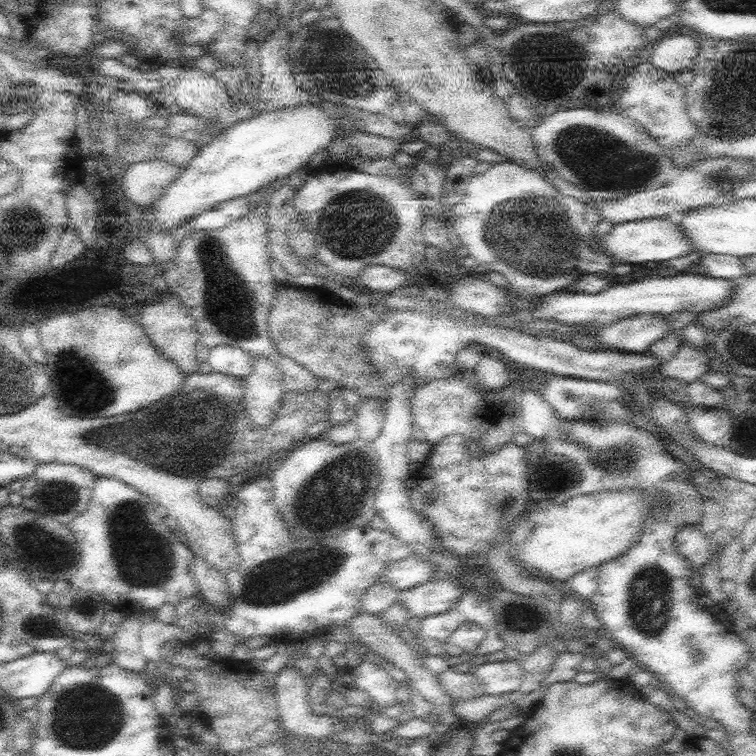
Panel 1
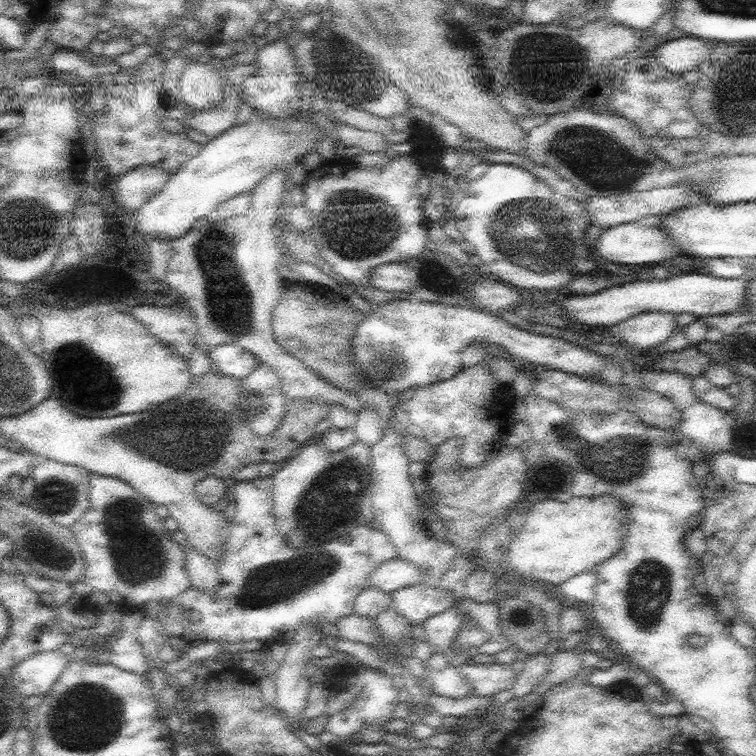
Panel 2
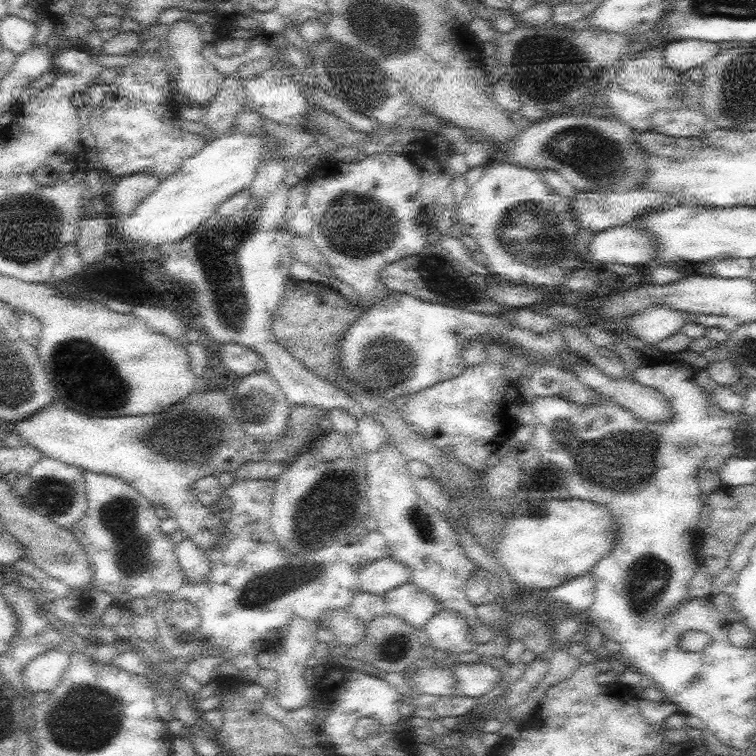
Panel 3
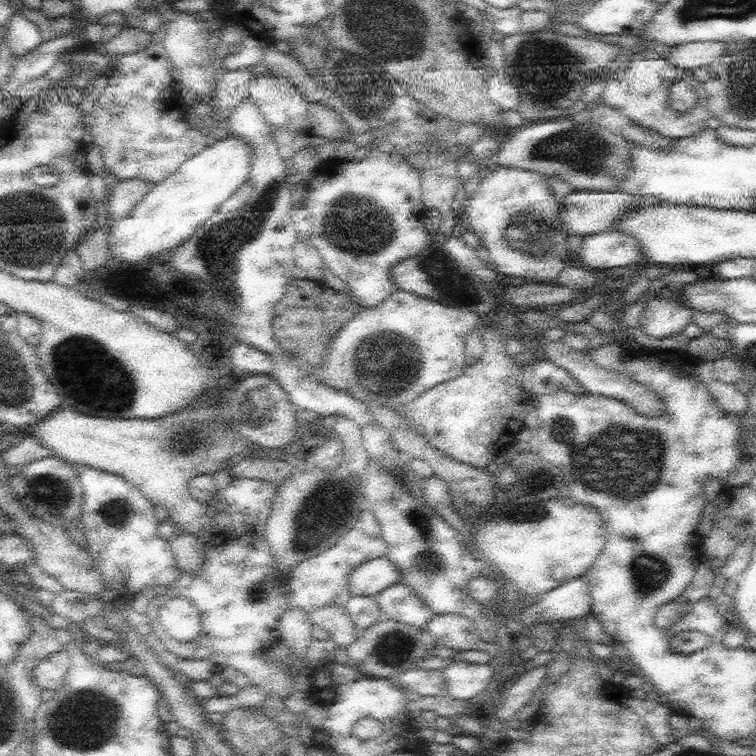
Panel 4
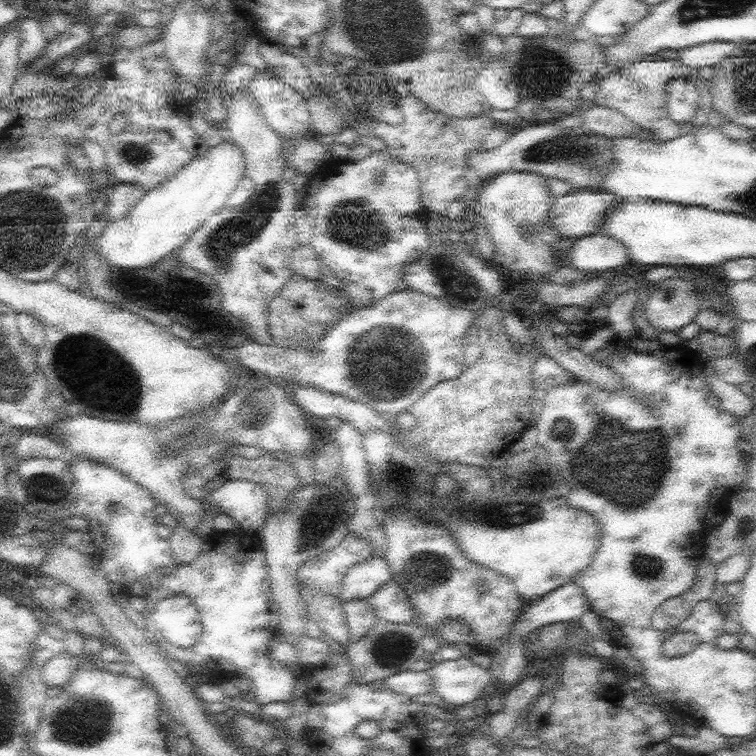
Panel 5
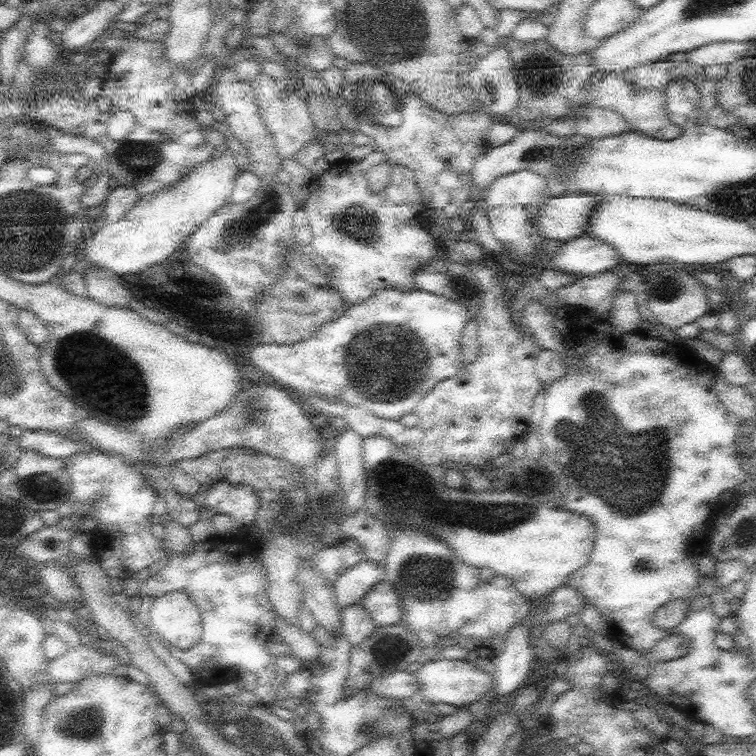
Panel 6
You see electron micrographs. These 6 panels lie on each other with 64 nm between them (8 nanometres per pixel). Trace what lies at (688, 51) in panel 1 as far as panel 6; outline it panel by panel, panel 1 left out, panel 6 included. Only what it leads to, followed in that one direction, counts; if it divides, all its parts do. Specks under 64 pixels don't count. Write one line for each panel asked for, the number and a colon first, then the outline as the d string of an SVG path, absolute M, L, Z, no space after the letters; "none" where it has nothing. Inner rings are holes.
2: M685 36L677 40L669 40L657 50L657 60L659 64L673 72L673 74L687 74L689 70L697 68L699 62L705 62L707 56L711 56L711 42Z
3: M681 40L667 44L663 52L663 60L669 68L687 74L691 68L701 68L705 62L709 62L713 56L719 54L721 44L709 44L701 40Z
4: M693 42L693 44L683 44L671 50L669 60L679 68L679 70L687 70L693 72L699 66L709 66L711 62L719 60L725 52L725 46L729 44L705 44L705 42Z
5: M713 42L713 44L691 46L691 48L679 52L679 62L681 62L681 66L687 68L687 72L693 72L693 70L699 70L703 66L711 66L711 64L723 62L725 58L743 54L737 48L739 46L733 44L733 42Z
6: M721 42L721 44L709 44L701 46L693 52L687 52L689 62L699 64L699 66L711 66L711 64L721 64L727 66L729 62L735 62L739 58L749 58L755 50L749 50L749 42Z

